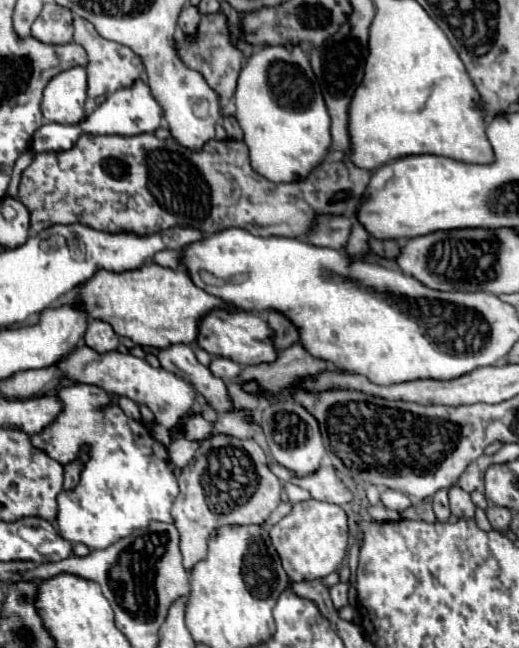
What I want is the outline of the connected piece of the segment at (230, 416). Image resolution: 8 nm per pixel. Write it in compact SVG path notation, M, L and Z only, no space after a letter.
M227 413L227 415L219 415L219 419L215 421L213 433L225 433L225 435L239 437L239 439L253 437L253 433L261 431L261 427L257 423L247 423L245 415L251 415L251 413Z

